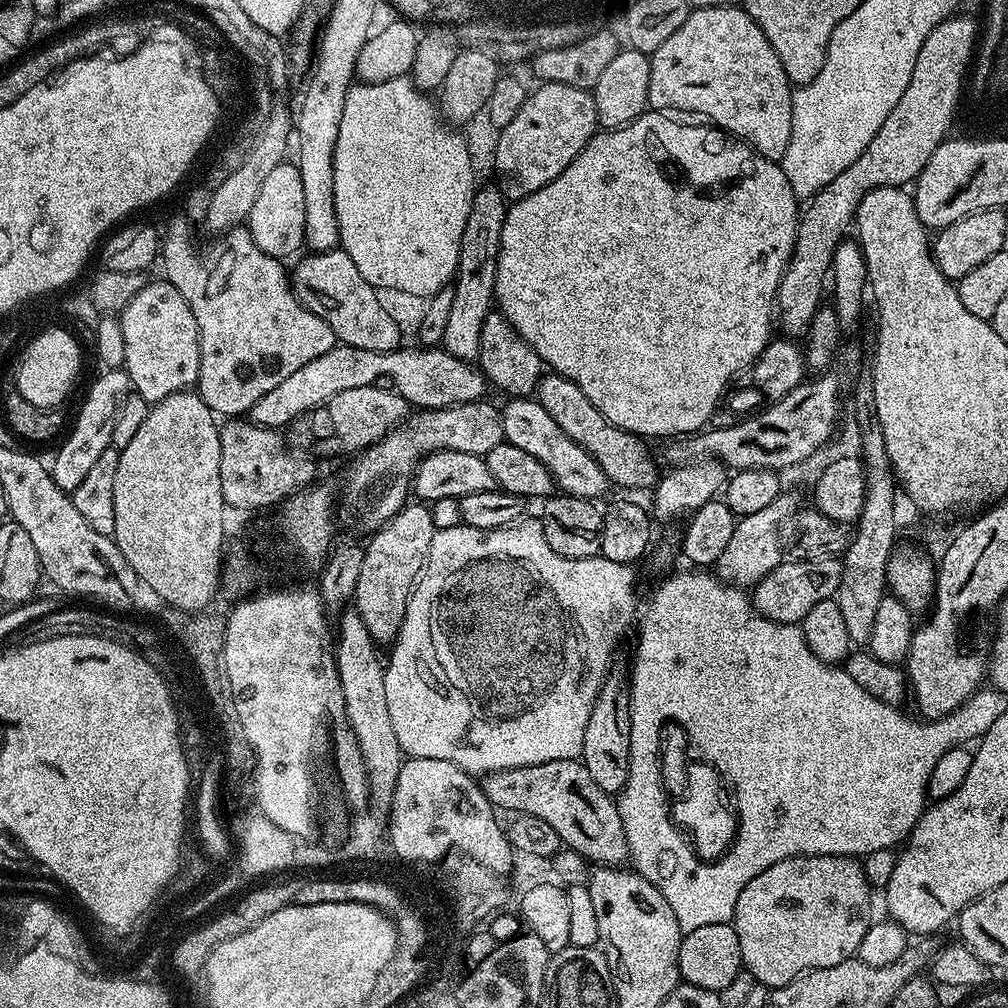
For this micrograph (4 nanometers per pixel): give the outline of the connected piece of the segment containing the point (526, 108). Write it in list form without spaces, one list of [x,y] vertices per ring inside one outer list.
[[[547,82],[539,85],[540,89],[529,91],[528,97],[524,99],[522,110],[511,120],[510,126],[499,129],[496,140],[496,176],[495,183],[500,186],[500,193],[505,201],[515,202],[534,194],[539,188],[544,188],[586,146],[586,142],[591,136],[595,136],[598,131],[598,121],[596,118],[596,104],[592,101],[591,91],[566,86],[565,84],[549,84]]]

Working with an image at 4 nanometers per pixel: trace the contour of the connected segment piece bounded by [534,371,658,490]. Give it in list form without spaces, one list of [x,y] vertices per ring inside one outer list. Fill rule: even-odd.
[[[549,371],[541,376],[540,385],[536,388],[534,399],[550,413],[550,418],[562,426],[582,450],[586,450],[602,466],[602,470],[608,475],[609,481],[620,488],[645,488],[651,489],[658,479],[656,472],[656,460],[652,457],[652,452],[647,448],[645,441],[641,437],[635,436],[632,432],[622,430],[614,426],[607,420],[600,411],[578,390],[574,382],[570,382],[565,376]]]

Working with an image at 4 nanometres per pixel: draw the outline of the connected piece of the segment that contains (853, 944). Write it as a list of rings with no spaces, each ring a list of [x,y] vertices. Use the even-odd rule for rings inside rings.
[[[834,855],[795,856],[794,858],[783,859],[782,862],[774,863],[769,869],[764,870],[746,884],[745,889],[738,896],[738,903],[735,906],[732,925],[735,933],[738,934],[739,950],[742,952],[741,963],[745,971],[752,974],[755,983],[771,990],[788,985],[789,982],[796,980],[797,977],[804,975],[805,972],[829,968],[830,966],[838,965],[839,962],[851,959],[859,951],[862,938],[865,937],[866,930],[872,923],[872,917],[870,917],[872,912],[870,894],[872,894],[872,887],[864,876],[864,867],[855,857]]]

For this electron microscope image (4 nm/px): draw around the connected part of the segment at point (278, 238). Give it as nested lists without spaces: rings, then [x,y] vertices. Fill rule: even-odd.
[[[285,162],[270,170],[262,182],[262,190],[258,190],[258,198],[254,202],[254,210],[250,210],[246,227],[258,250],[267,256],[295,257],[305,247],[306,197],[302,195],[302,174],[295,163]]]

